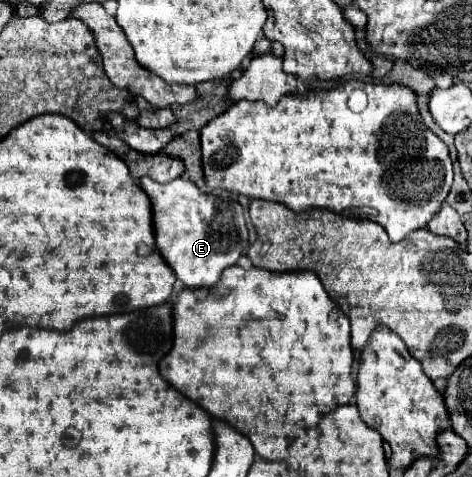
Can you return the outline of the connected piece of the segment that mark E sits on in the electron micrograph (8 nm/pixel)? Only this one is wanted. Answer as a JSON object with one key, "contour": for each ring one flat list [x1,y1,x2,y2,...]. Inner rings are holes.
{"contour":[[143,177,139,185,151,201,157,253,185,287,215,285,223,269,235,265,239,255,249,249,243,209,229,193,213,191,205,195,185,177,169,183,157,183,151,177]]}

